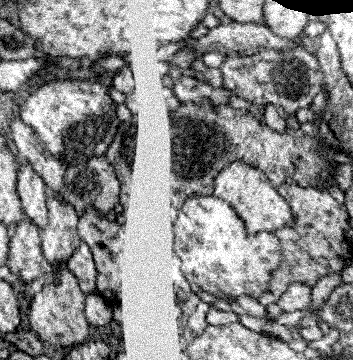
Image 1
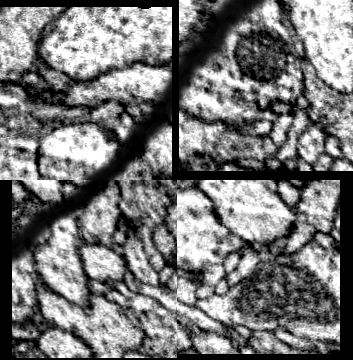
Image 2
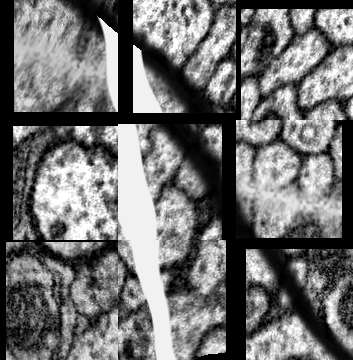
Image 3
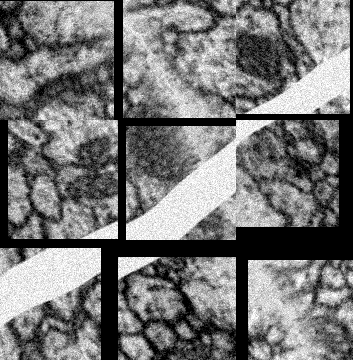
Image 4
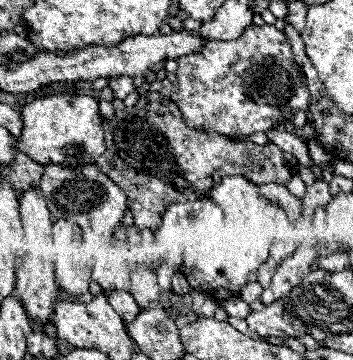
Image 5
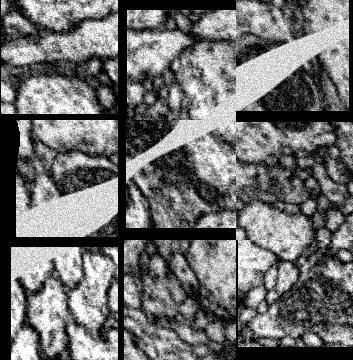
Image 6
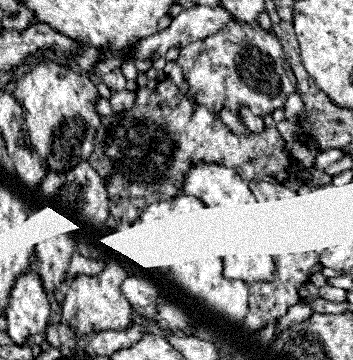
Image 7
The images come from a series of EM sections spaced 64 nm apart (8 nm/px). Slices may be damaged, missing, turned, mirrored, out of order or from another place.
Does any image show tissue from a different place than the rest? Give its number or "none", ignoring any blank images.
3

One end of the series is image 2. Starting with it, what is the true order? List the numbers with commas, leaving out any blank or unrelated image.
2, 6, 5, 4, 7, 1

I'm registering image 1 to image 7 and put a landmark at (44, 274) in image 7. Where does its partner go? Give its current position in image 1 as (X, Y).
(13, 287)

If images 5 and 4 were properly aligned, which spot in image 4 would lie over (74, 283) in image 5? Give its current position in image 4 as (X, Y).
(63, 315)

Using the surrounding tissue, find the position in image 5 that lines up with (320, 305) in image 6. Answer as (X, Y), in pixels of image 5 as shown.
(322, 313)

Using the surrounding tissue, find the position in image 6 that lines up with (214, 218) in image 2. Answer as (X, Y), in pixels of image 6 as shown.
(255, 240)

